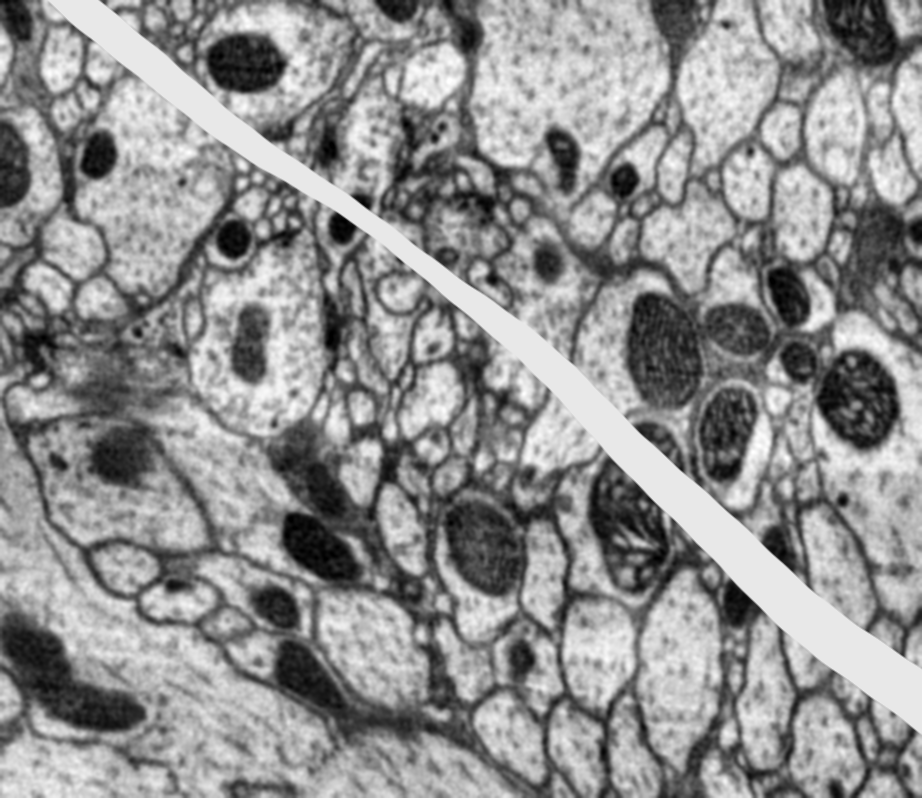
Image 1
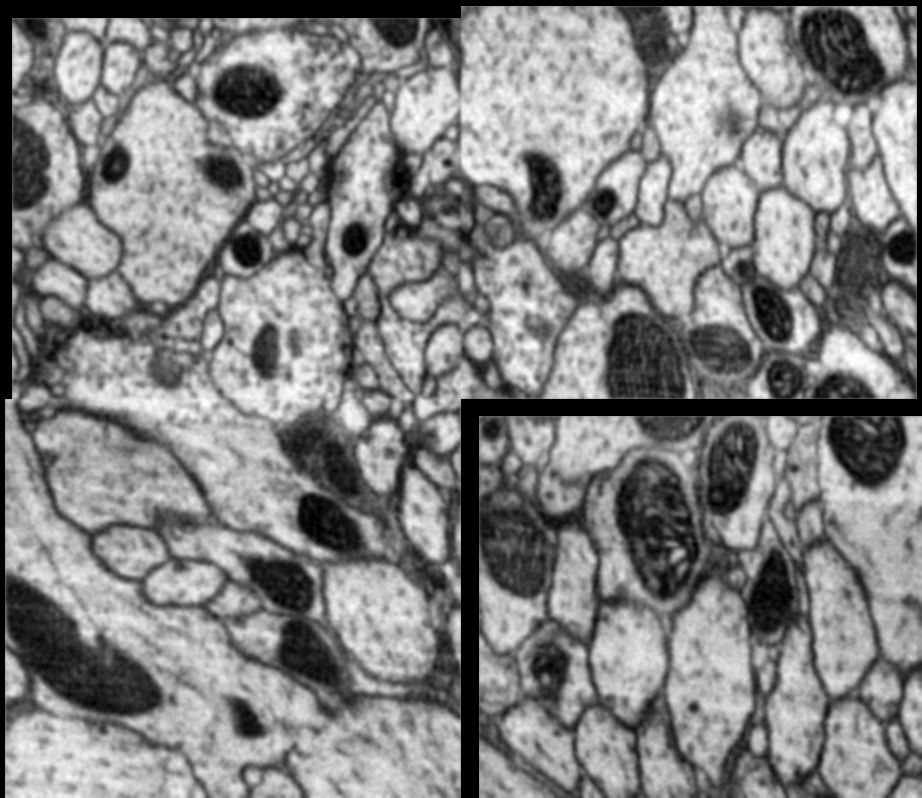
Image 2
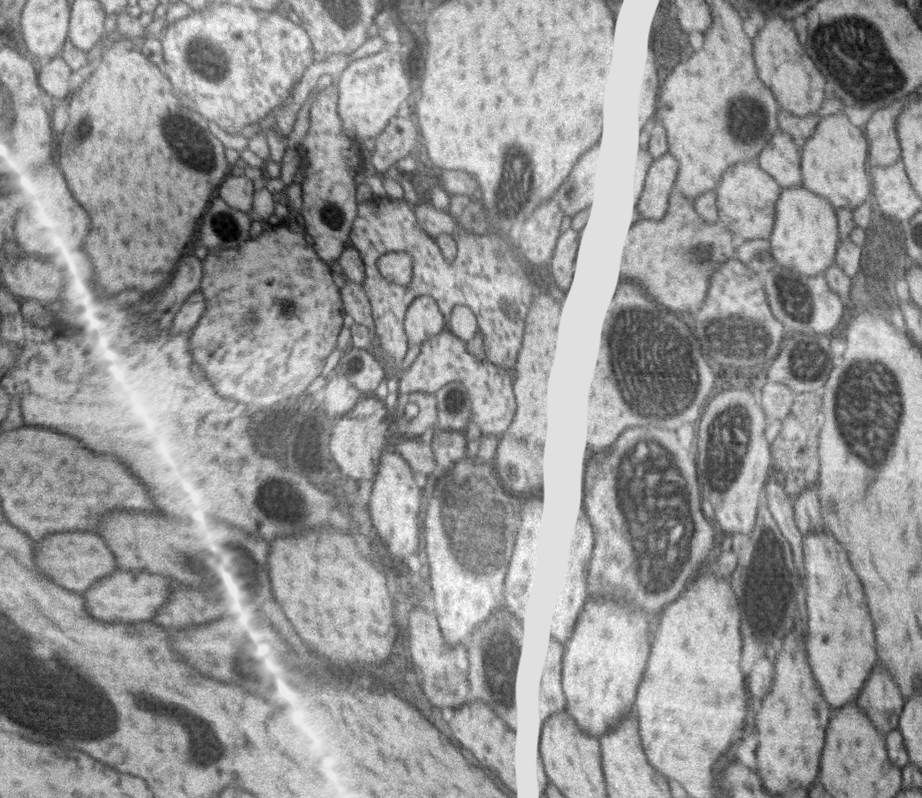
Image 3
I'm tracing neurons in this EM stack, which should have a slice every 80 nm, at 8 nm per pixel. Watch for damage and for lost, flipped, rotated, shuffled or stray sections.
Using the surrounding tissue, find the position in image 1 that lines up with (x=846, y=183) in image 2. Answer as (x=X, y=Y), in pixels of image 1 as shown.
(x=864, y=163)

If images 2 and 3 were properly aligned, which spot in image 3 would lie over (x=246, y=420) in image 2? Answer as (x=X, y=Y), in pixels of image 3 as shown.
(x=222, y=406)

